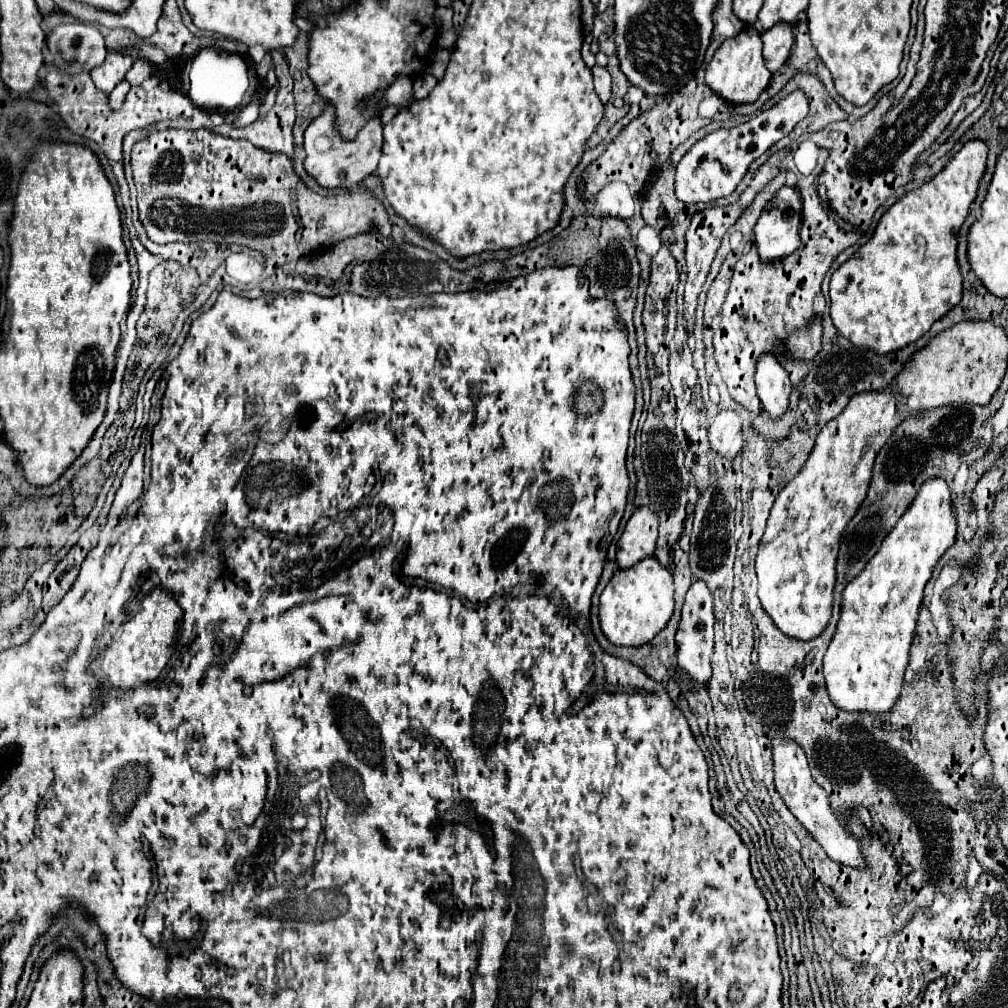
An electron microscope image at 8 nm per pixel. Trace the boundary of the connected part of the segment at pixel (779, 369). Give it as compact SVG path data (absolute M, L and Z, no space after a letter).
M765 352L759 356L755 384L763 408L771 414L771 418L779 418L779 414L787 410L791 382L789 374L783 374L783 366L775 354Z

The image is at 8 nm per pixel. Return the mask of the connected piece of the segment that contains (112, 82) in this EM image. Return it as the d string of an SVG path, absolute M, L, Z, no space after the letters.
M111 52L111 54L107 54L103 66L99 66L97 70L93 70L91 78L93 78L95 86L101 92L109 94L125 78L125 74L129 72L131 66L133 66L133 58L131 56Z

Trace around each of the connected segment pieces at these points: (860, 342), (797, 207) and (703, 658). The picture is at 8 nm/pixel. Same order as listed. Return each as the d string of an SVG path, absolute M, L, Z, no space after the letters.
M981 140L967 142L951 162L921 188L899 198L879 220L873 238L861 246L845 264L831 276L831 320L843 338L849 338L857 348L869 348L875 354L895 352L911 342L917 342L933 322L943 318L961 300L961 274L955 258L957 232L969 214L977 196L979 180L985 172L987 146Z
M783 186L775 192L775 196L769 200L765 210L761 212L761 218L755 226L753 240L757 242L759 256L763 262L781 258L797 250L799 246L799 226L801 226L801 210L803 210L803 196L793 186Z
M695 580L685 596L681 610L681 622L675 634L677 664L697 684L707 686L711 680L711 652L713 652L713 596L705 582Z

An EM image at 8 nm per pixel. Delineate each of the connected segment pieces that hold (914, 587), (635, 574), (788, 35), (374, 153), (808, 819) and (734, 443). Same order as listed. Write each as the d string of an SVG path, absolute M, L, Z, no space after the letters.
M941 478L927 480L861 576L843 590L841 618L823 656L827 692L841 710L889 712L895 704L915 634L923 588L941 554L955 542L955 530L947 484Z
M653 556L639 560L631 568L619 568L609 580L599 602L599 620L605 638L615 646L643 646L665 628L673 614L673 578Z
M773 26L767 32L761 34L763 40L763 58L765 58L765 68L769 72L779 72L789 54L791 54L791 46L793 46L793 32L791 26Z
M327 106L319 118L305 130L305 170L315 176L315 180L325 188L345 186L351 188L359 184L365 176L377 170L377 162L381 158L381 144L383 144L383 124L381 114L367 120L367 124L357 132L353 140L347 140L337 130L337 112L333 106Z
M787 740L775 742L773 744L773 762L775 762L777 792L781 794L783 802L793 812L793 816L811 832L811 836L821 844L821 848L827 852L827 856L831 860L835 860L839 864L863 868L865 860L861 856L861 848L859 848L857 840L837 822L837 816L829 808L827 792L815 784L815 780L809 772L809 766L807 766L807 758L805 758L803 750L799 748L799 744L787 742Z
M725 410L713 420L709 428L709 444L713 452L725 460L735 460L741 454L745 438L741 430L741 420L735 412Z

